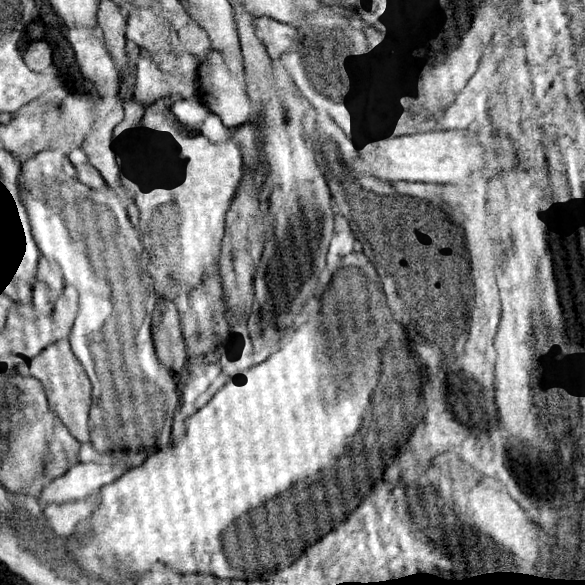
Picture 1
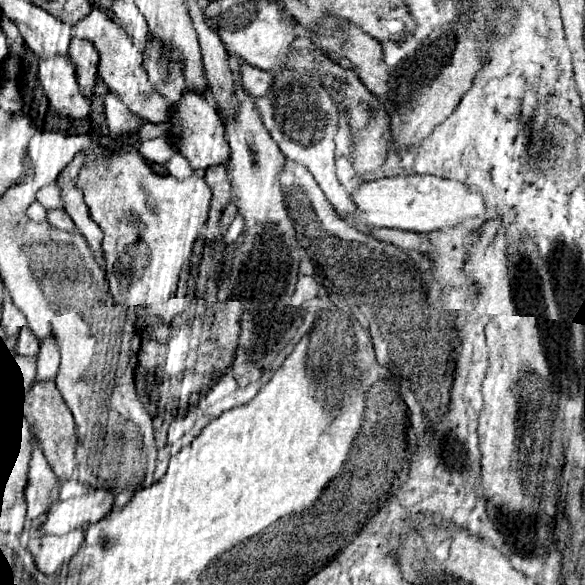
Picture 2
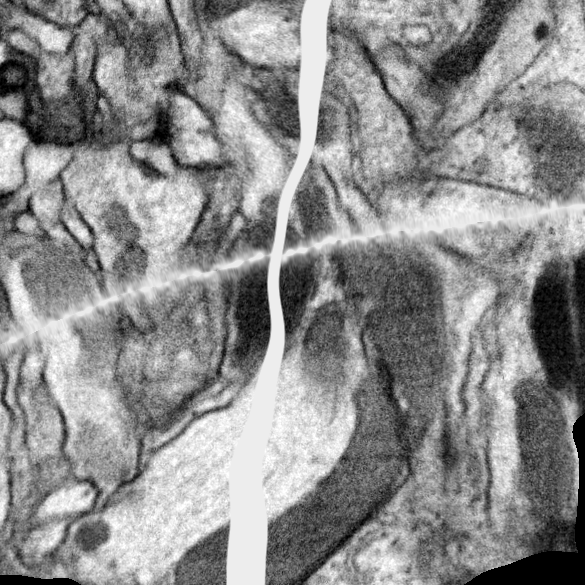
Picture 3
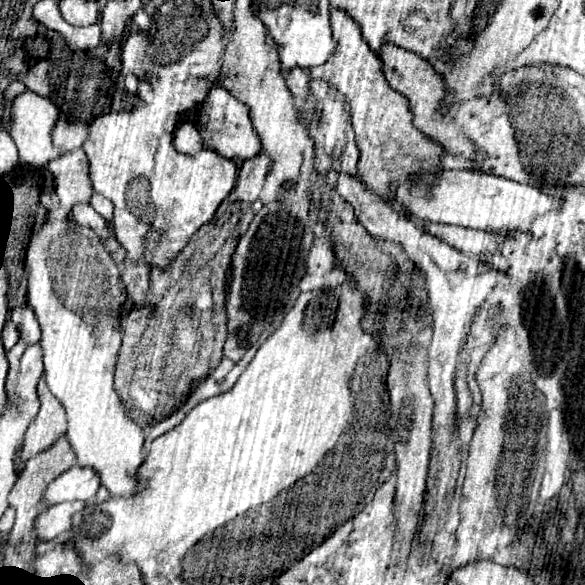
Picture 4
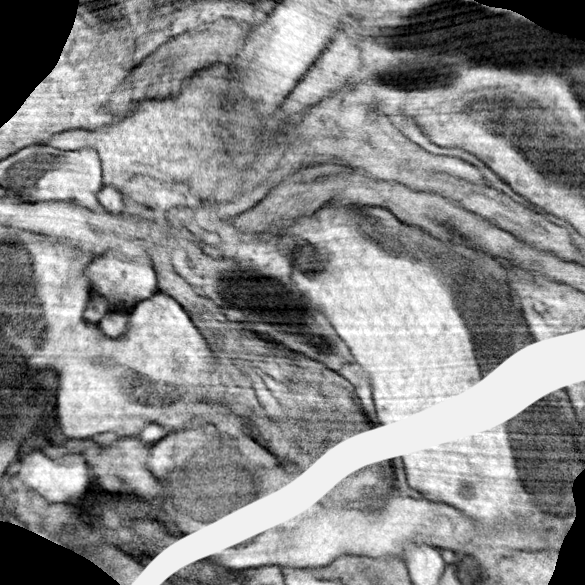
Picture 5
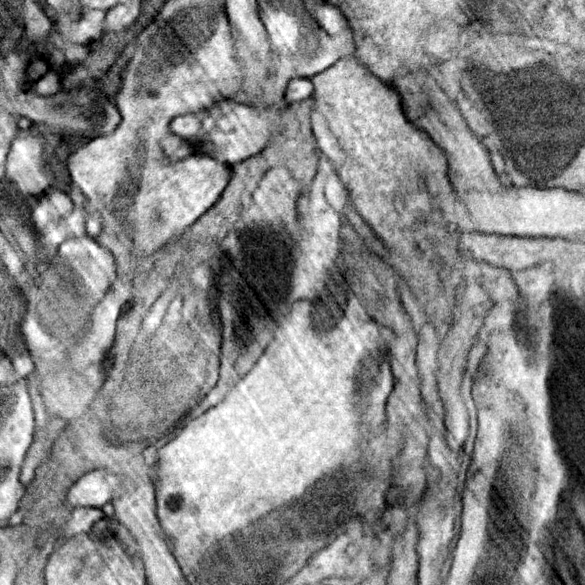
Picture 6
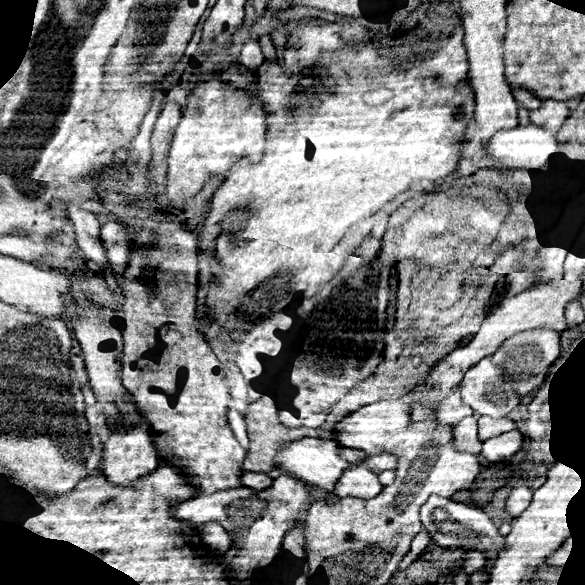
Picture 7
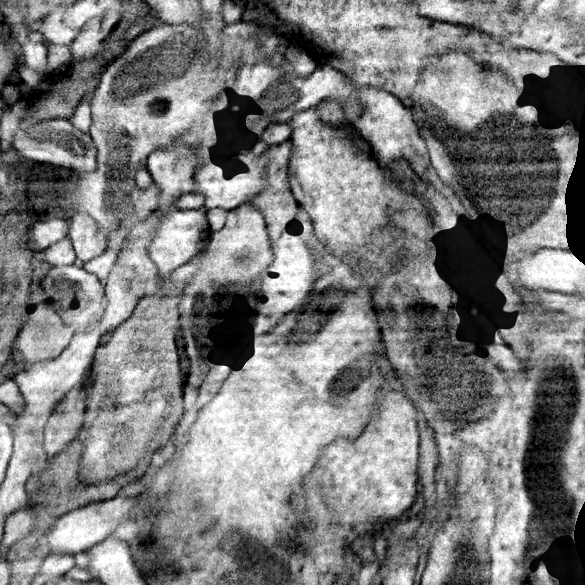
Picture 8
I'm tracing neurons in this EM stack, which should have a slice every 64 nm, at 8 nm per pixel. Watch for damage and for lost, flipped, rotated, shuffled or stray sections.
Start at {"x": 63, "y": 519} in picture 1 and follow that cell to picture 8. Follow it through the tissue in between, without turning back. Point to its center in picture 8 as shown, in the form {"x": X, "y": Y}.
{"x": 59, "y": 564}

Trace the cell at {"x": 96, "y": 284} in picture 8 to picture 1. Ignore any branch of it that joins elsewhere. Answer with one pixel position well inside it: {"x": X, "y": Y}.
{"x": 88, "y": 175}

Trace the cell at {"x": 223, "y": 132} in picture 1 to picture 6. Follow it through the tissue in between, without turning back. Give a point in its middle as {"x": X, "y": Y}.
{"x": 170, "y": 144}

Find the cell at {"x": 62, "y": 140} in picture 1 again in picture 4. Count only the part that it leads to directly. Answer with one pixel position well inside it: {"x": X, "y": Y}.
{"x": 72, "y": 178}

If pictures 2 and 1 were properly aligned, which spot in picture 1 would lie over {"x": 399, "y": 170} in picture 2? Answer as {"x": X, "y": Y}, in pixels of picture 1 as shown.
{"x": 431, "y": 124}

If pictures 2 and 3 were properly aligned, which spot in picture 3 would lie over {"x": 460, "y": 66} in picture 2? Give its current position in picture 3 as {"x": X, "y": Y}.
{"x": 484, "y": 75}

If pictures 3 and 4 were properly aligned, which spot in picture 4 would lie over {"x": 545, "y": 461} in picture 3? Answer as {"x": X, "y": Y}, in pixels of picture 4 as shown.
{"x": 524, "y": 452}

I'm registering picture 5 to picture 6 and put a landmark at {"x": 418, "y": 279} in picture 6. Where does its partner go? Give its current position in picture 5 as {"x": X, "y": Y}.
{"x": 306, "y": 155}

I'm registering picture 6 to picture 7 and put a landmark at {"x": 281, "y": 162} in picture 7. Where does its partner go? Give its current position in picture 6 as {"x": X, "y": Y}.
{"x": 338, "y": 426}

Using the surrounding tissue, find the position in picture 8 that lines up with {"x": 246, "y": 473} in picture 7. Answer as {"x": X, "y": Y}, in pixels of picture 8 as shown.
{"x": 284, "y": 140}

